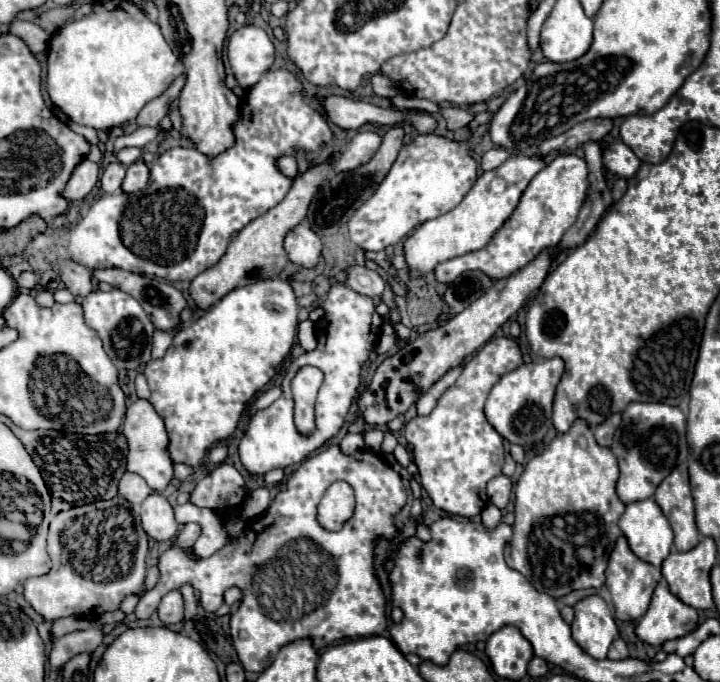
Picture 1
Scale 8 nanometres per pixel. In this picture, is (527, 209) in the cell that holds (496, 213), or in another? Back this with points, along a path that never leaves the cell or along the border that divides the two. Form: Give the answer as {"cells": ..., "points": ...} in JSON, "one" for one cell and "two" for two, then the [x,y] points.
{"cells":"two","points":[[437,266],[440,263],[444,263],[444,261],[473,253],[485,247],[510,218],[530,181],[547,165]]}

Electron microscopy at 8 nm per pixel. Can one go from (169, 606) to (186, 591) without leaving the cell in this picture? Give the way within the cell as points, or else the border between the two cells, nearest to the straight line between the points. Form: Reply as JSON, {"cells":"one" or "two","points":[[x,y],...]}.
{"cells":"two","points":[[178,590],[184,600],[185,619]]}

